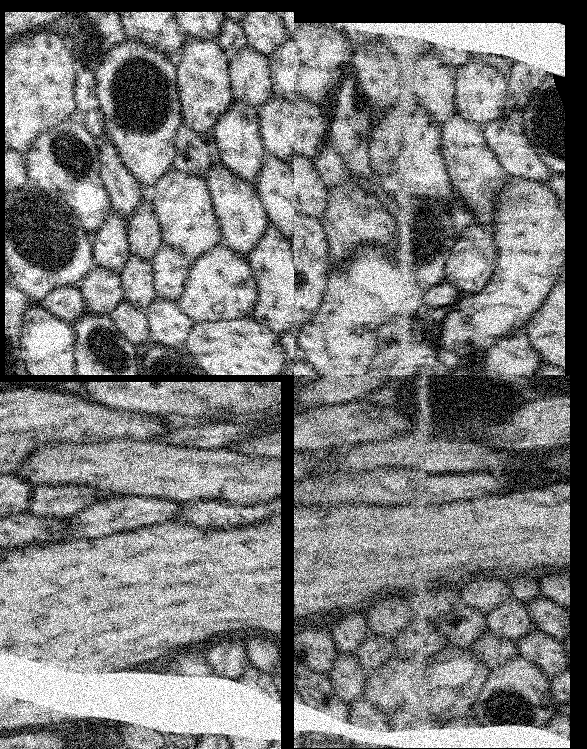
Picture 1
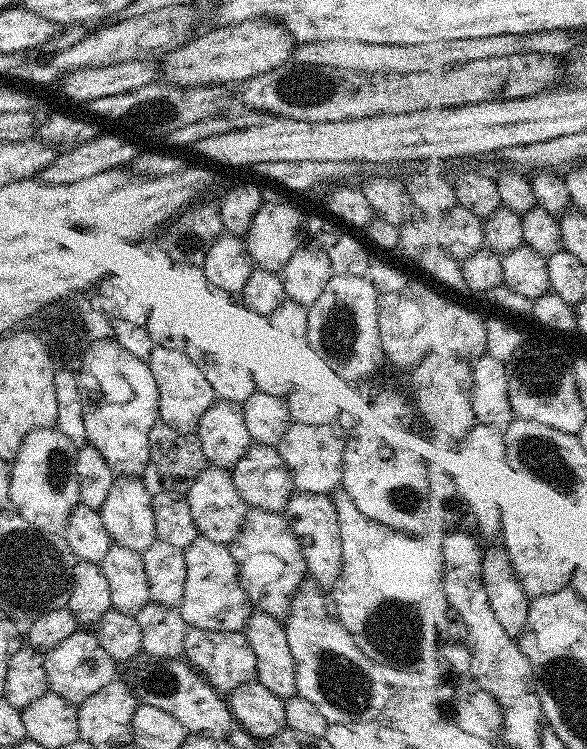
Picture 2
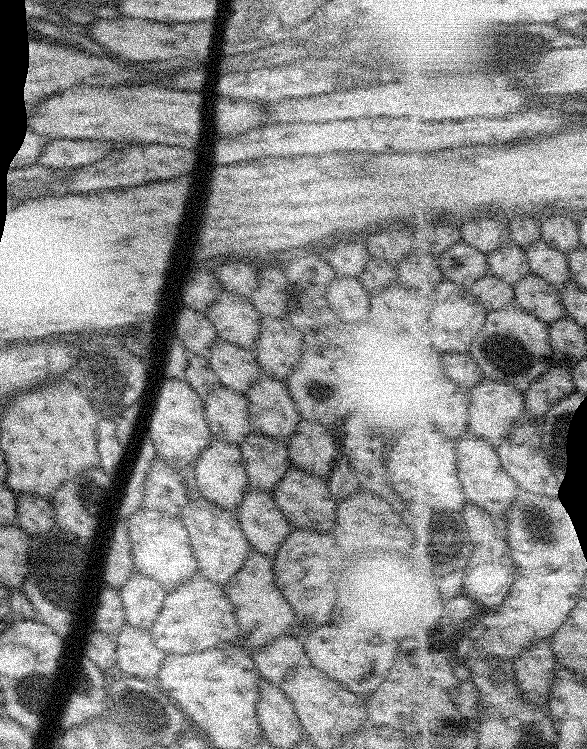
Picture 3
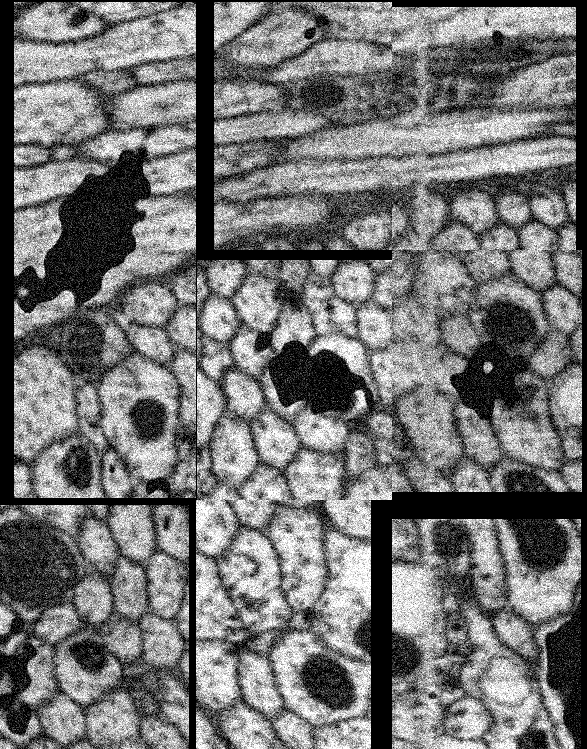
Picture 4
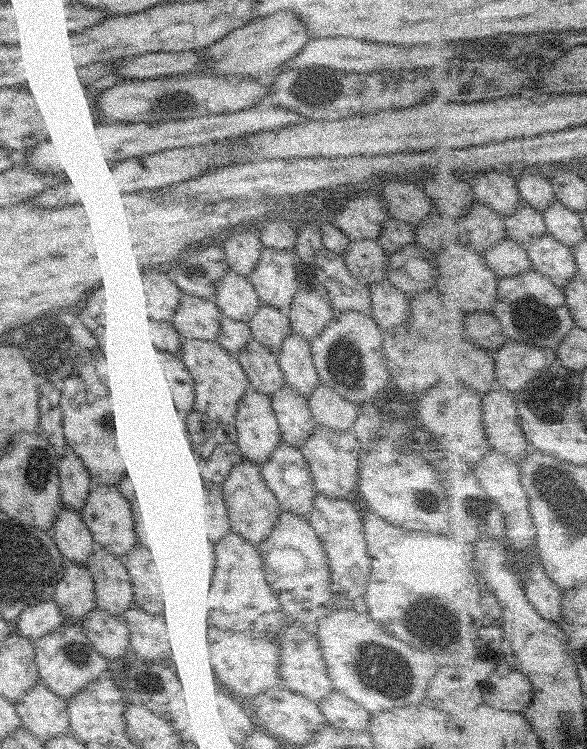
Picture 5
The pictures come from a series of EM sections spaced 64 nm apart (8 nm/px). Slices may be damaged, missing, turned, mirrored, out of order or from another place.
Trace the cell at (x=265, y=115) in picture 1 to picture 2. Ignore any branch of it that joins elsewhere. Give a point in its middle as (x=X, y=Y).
(x=268, y=419)

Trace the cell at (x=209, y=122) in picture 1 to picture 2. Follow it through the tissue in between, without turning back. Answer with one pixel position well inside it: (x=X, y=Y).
(x=184, y=394)

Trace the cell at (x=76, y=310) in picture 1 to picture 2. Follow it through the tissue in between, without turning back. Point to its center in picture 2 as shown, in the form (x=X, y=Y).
(x=50, y=630)

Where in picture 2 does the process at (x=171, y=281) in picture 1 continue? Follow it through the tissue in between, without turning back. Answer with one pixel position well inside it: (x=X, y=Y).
(x=165, y=564)

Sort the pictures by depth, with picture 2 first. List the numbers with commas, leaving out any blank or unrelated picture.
2, 5, 4, 3, 1

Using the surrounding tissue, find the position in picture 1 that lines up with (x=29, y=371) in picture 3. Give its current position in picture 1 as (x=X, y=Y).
(x=13, y=16)

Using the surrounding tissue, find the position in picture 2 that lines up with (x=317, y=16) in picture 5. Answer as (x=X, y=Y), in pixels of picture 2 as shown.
(x=310, y=13)

